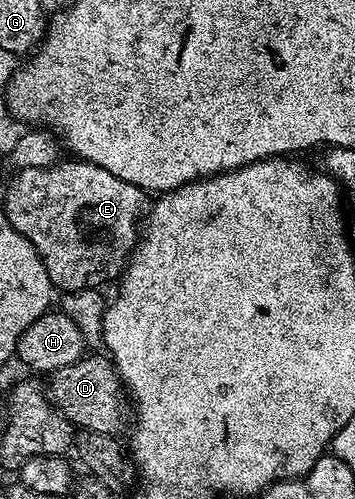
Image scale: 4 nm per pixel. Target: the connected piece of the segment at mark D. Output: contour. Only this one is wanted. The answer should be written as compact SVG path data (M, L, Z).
M101 353L86 354L71 365L63 365L63 369L52 372L48 376L47 394L50 403L73 424L74 428L117 437L122 434L120 431L125 427L125 414L130 414L131 407L113 360L99 354Z

